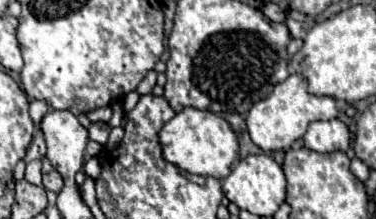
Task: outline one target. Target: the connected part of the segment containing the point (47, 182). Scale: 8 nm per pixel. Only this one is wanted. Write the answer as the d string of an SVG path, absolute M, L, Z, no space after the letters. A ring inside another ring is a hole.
M55 169L49 171L49 173L45 173L45 175L43 175L43 187L49 189L49 191L59 193L61 187L63 187L63 179L61 179L61 175L59 175Z

